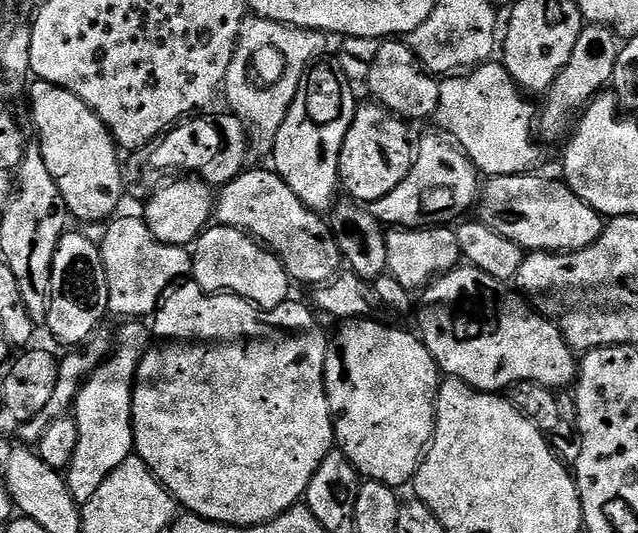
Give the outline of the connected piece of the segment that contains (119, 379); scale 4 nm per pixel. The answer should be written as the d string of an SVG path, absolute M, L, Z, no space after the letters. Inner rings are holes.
M143 320L124 321L119 330L119 343L112 354L108 353L103 363L88 376L79 395L75 397L73 417L77 423L77 452L65 471L71 494L80 502L93 498L105 476L113 472L127 458L132 457L135 448L133 432L133 392L139 365L153 342L148 323Z

